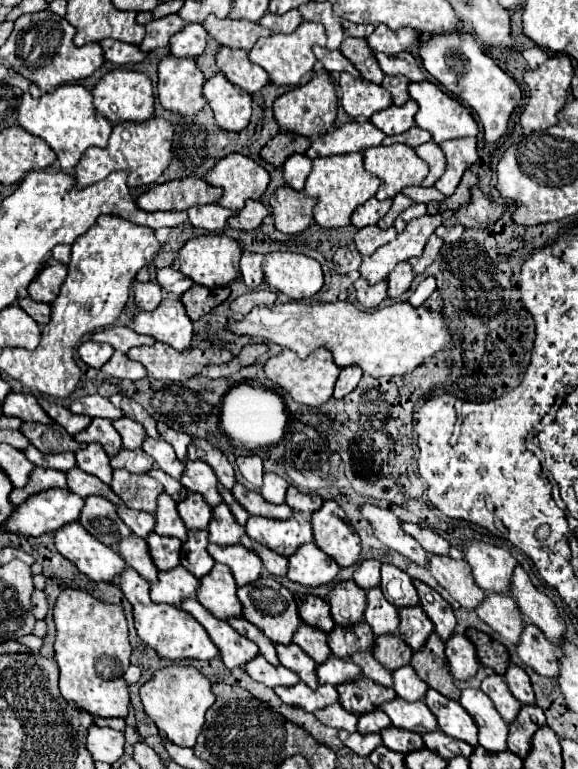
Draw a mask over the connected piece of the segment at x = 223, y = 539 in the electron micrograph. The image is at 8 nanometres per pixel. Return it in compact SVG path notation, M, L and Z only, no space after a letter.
M219 504L213 508L213 516L209 522L209 542L227 546L227 544L239 544L239 538L245 534L243 526L239 526L229 510L227 504Z

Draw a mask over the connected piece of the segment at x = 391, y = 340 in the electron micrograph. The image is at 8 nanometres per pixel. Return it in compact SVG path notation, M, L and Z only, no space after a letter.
M437 290L419 308L413 308L409 302L397 302L371 312L363 312L349 302L287 302L273 304L273 308L257 306L227 330L239 336L261 336L281 348L297 352L299 358L307 358L317 348L327 348L333 352L333 360L339 368L359 364L361 370L373 378L407 374L425 358L451 344L451 334L441 316L441 298Z

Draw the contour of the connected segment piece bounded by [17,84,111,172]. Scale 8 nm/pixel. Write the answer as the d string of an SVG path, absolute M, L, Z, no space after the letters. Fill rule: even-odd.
M63 84L41 98L31 98L31 94L23 94L23 102L19 106L17 122L21 128L25 128L29 134L43 138L51 150L57 154L61 170L71 172L77 162L81 160L83 152L91 146L103 148L107 146L107 138L111 134L111 122L103 120L95 106L93 106L93 96L89 90L85 90L79 84Z

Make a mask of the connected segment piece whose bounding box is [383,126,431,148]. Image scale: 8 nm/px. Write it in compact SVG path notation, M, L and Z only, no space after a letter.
M413 126L409 128L407 132L403 134L397 134L397 136L387 136L383 140L383 144L395 144L395 142L401 142L401 144L407 144L411 148L417 148L419 144L425 144L425 142L431 142L431 134L427 130L421 130L419 126Z

